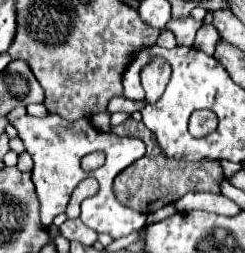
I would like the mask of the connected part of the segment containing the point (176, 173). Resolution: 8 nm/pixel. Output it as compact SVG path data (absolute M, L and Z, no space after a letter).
M129 117L125 123L113 127L111 131L117 133L117 135L125 135L125 137L139 137L147 145L147 153L115 177L115 185L113 185L115 197L123 205L127 205L129 209L135 209L135 211L141 211L141 213L151 213L151 211L161 209L167 203L175 203L177 199L181 199L189 191L221 193L221 181L225 179L225 175L223 175L223 169L221 169L219 161L183 163L183 161L167 159L161 153L157 141L155 141L155 135L141 121L135 121L133 117Z

